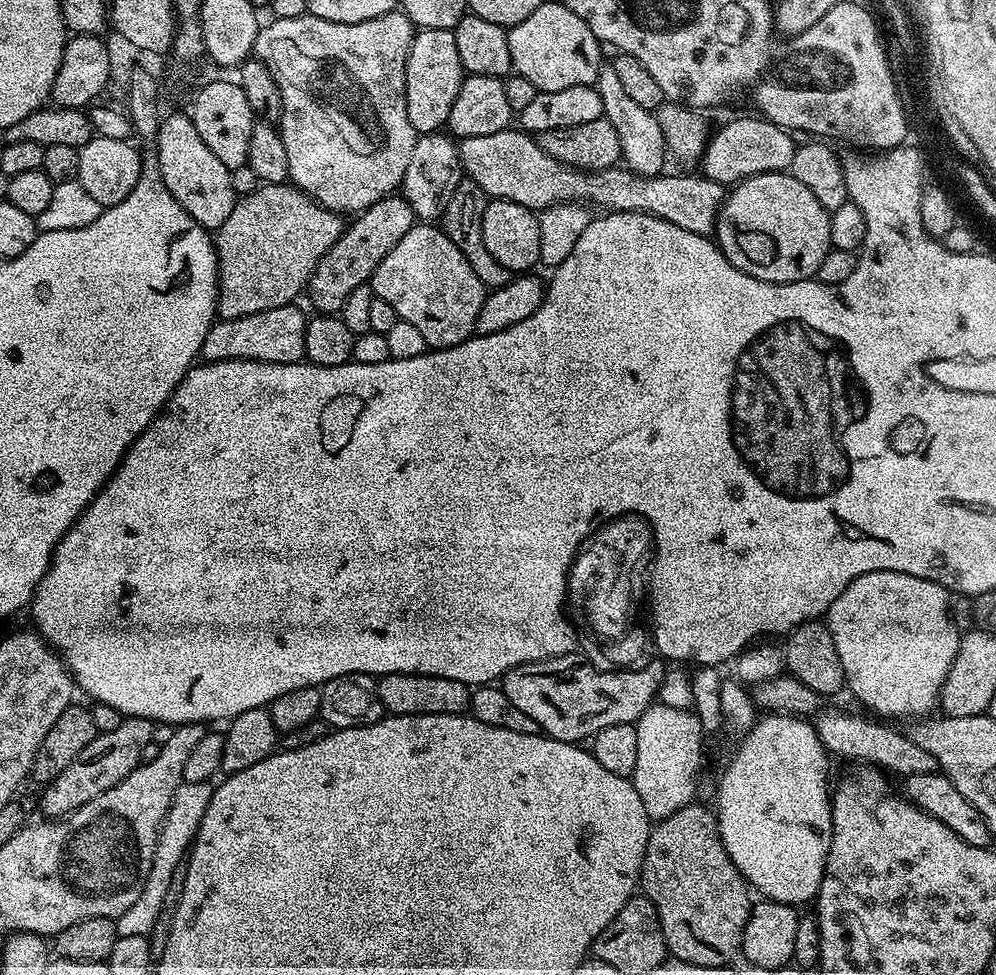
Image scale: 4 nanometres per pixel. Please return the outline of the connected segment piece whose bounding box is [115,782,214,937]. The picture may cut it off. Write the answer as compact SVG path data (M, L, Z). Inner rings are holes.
M181 782L178 786L178 790L172 796L164 821L160 824L160 833L156 836L154 854L150 862L150 870L146 874L146 882L142 886L142 894L138 894L130 910L126 910L115 919L117 936L138 934L151 937L154 926L162 914L162 901L166 889L170 886L170 877L174 875L178 862L186 858L198 826L204 821L204 814L212 800L213 791L213 785L209 782L190 782L189 784Z

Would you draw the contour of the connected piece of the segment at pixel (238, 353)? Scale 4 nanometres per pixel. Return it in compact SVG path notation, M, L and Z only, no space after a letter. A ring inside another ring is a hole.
M295 303L274 306L274 310L262 310L258 314L246 314L242 318L217 319L210 326L200 347L205 361L257 360L275 364L299 364L305 359L306 326L309 317L304 316Z

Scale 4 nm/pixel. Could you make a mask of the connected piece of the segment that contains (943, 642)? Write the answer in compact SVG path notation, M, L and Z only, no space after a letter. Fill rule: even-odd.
M890 570L862 574L834 598L826 613L826 623L834 638L834 650L838 650L838 662L842 662L847 691L852 691L872 711L869 713L880 718L924 718L937 711L940 691L962 635L952 621L948 589L926 578L914 578L914 574Z

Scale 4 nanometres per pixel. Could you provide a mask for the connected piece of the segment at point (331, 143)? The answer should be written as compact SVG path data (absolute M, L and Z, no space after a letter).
M399 10L382 14L378 18L370 18L366 22L347 24L346 22L326 22L326 18L318 18L305 14L298 18L269 19L269 24L259 29L256 41L252 47L255 59L261 60L270 70L274 82L280 91L280 111L285 117L292 116L292 128L279 129L282 146L286 146L286 162L288 163L288 180L300 191L305 192L311 200L329 208L331 212L341 214L359 214L374 202L384 199L385 196L395 193L403 185L406 166L410 166L410 154L414 154L414 142L417 132L410 126L410 114L406 114L406 58L410 52L414 26L410 18Z

